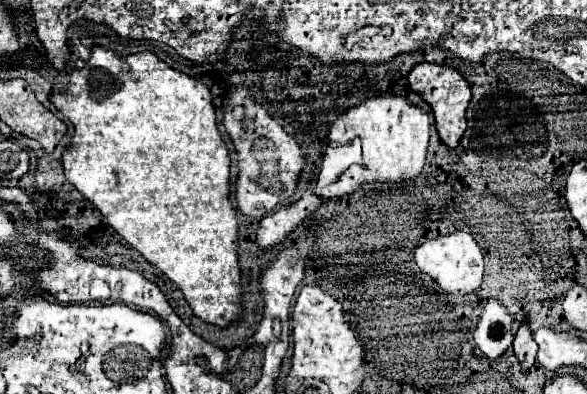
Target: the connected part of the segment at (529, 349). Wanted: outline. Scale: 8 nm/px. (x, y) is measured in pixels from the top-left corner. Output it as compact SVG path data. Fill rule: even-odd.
M523 323L515 335L515 341L513 341L513 353L515 357L519 359L523 371L529 371L535 363L535 355L537 355L537 343L533 341L531 337L531 331L529 331L529 325Z

